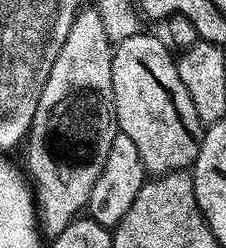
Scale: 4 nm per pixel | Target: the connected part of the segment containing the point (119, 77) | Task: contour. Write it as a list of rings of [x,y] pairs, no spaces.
[[[143,34],[118,40],[111,53],[115,121],[121,134],[137,145],[137,153],[141,153],[148,172],[181,171],[194,164],[205,125],[197,117],[197,109],[193,109],[185,85],[181,85],[179,65],[172,48],[160,36],[159,40],[155,35]]]

